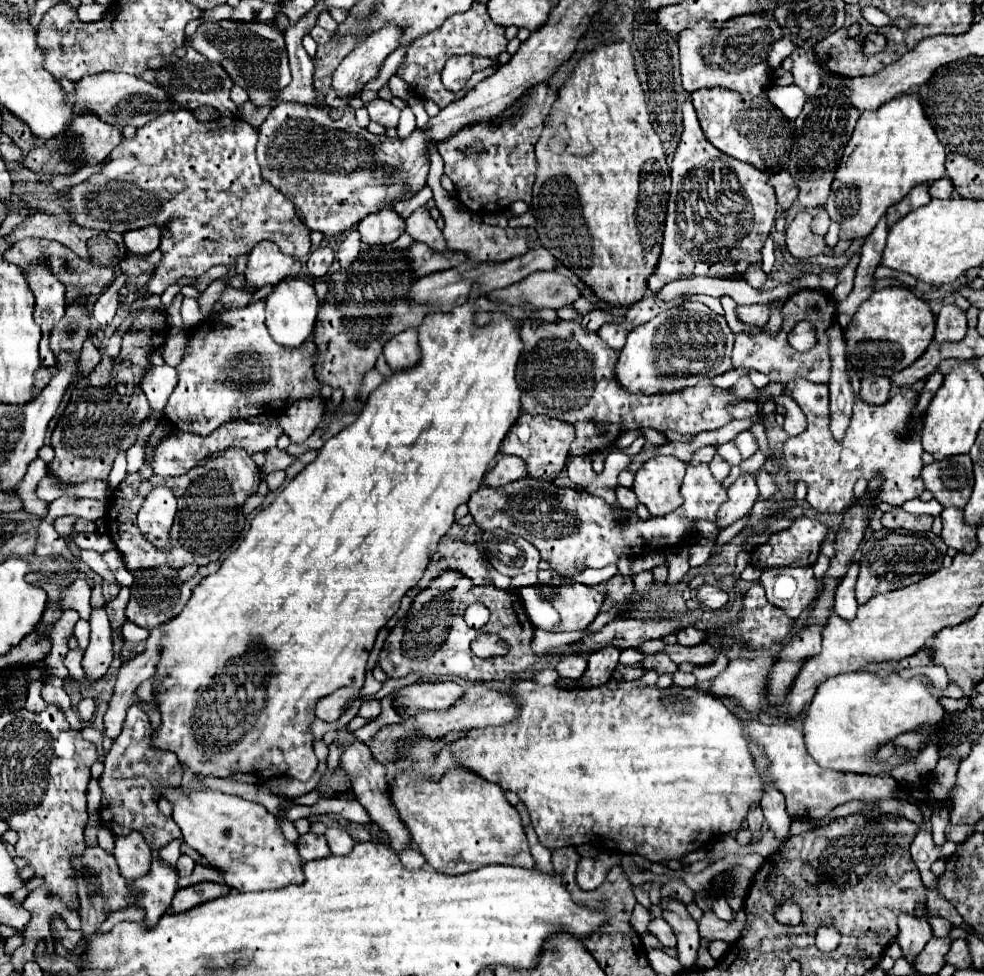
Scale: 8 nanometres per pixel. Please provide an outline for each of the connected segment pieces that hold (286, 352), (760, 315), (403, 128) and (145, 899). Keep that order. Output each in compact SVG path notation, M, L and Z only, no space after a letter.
M265 301L209 315L187 333L183 361L175 369L179 381L163 415L177 429L195 435L209 435L227 421L287 409L299 397L315 397L321 389L315 379L313 335L295 349L275 343L265 327Z
M767 303L767 305L739 305L735 309L735 315L737 315L739 321L763 329L765 323L767 323L767 319L769 319L771 305L775 305L775 303Z
M407 107L407 109L401 111L401 121L399 121L399 125L397 125L397 133L399 133L401 139L405 139L405 137L409 137L409 135L413 133L413 129L415 129L415 115L413 115L413 111Z
M153 861L151 871L145 877L131 883L131 891L135 887L143 889L141 897L137 899L135 895L131 895L133 897L131 901L133 901L133 905L145 907L145 911L147 911L147 917L143 919L145 925L149 925L149 927L155 925L155 921L159 921L161 915L169 909L171 899L177 891L177 879L179 877L175 877L175 869L171 865L167 865L163 861Z

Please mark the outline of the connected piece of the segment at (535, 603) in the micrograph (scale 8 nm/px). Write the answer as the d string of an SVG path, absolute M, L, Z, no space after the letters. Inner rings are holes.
M523 587L519 589L519 599L523 601L523 607L527 609L527 615L531 623L537 629L543 631L553 631L559 623L559 613L553 609L553 605L545 599L539 597L539 593L533 587Z

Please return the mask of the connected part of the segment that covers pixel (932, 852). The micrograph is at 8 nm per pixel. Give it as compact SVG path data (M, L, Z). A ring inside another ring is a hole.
M924 803L920 806L922 816L926 821L923 825L923 829L919 829L917 837L913 839L911 843L911 857L915 861L915 865L919 867L919 873L921 873L921 879L923 879L923 885L927 889L935 889L937 887L937 877L931 873L931 863L937 861L937 859L947 859L955 853L957 845L953 841L945 841L941 847L937 847L933 843L932 837L932 825L930 817L932 815L932 807Z

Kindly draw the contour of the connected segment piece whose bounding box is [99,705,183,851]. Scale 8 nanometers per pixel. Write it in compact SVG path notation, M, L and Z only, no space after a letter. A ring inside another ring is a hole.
M133 705L127 711L127 719L123 723L121 735L113 741L111 751L105 757L105 771L99 779L99 785L103 789L99 821L105 829L109 829L117 837L119 835L125 837L131 831L139 831L145 837L145 841L149 843L149 847L153 851L159 851L165 845L169 845L173 839L179 839L181 829L175 825L175 821L171 817L165 817L159 811L157 801L161 797L153 783L155 783L155 779L161 779L167 785L173 785L171 777L175 775L175 783L181 785L183 771L179 769L179 763L175 761L173 755L169 759L161 751L155 751L151 747L151 733L153 733L153 729L151 729L147 713L143 711L141 705Z

